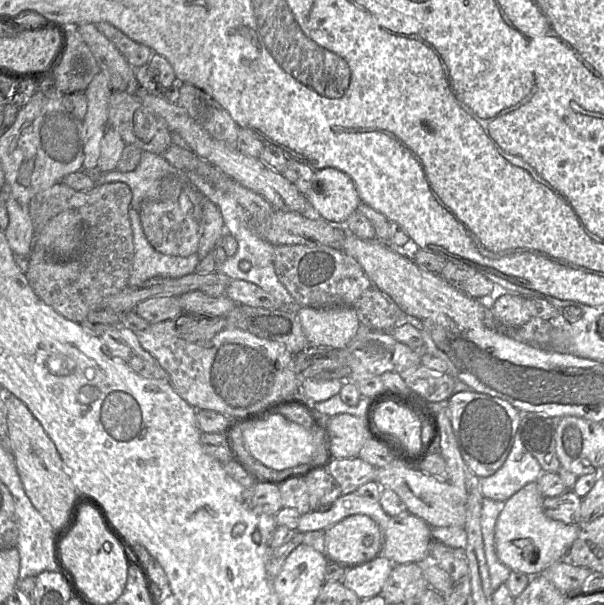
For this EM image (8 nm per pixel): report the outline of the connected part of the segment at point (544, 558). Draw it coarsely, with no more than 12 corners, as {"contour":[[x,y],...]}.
{"contour":[[538,479],[503,504],[495,548],[512,572],[564,559],[579,525],[548,517]]}

